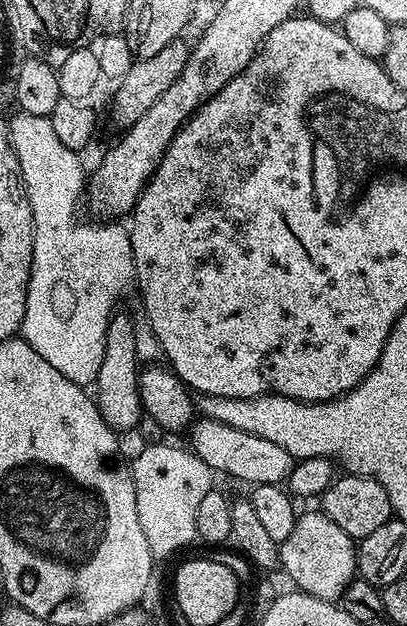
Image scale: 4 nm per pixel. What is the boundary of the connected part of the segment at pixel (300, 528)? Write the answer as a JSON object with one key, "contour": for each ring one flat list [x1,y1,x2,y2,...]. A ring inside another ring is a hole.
{"contour":[[322,510,307,512,296,519,293,530,289,533,289,538,285,538,278,545,279,562,282,571,287,571,287,576,292,580,294,587,301,592,308,592,310,596,316,596,322,600,338,601,342,597,343,591,347,589,350,580,356,579,357,569,355,566,356,541,352,540,337,522,333,522]]}

